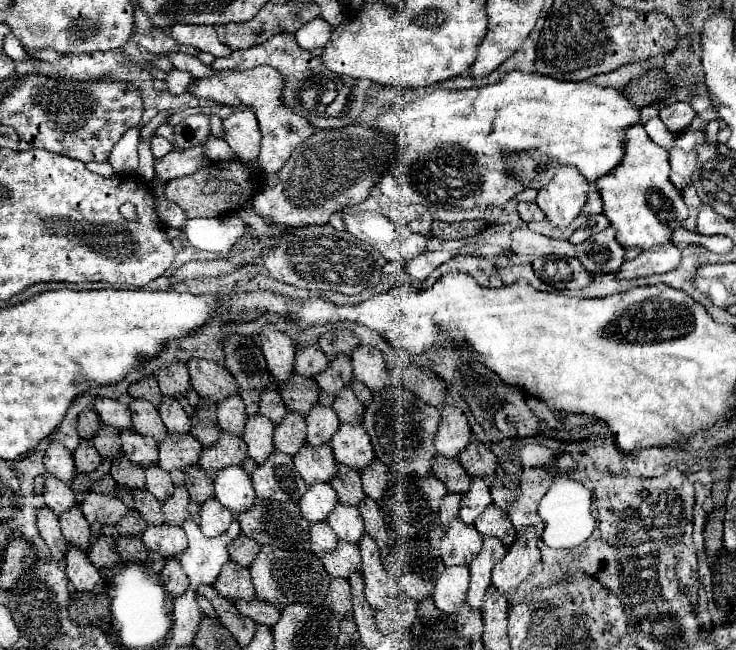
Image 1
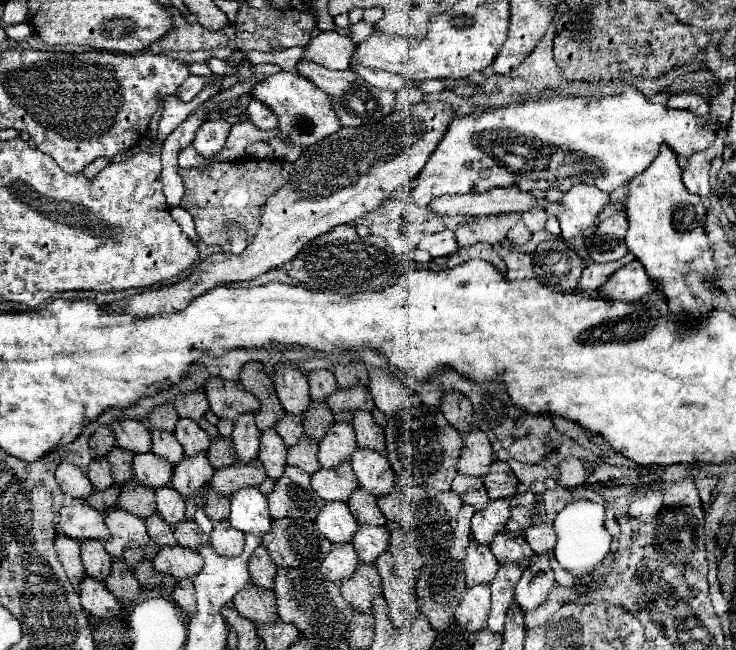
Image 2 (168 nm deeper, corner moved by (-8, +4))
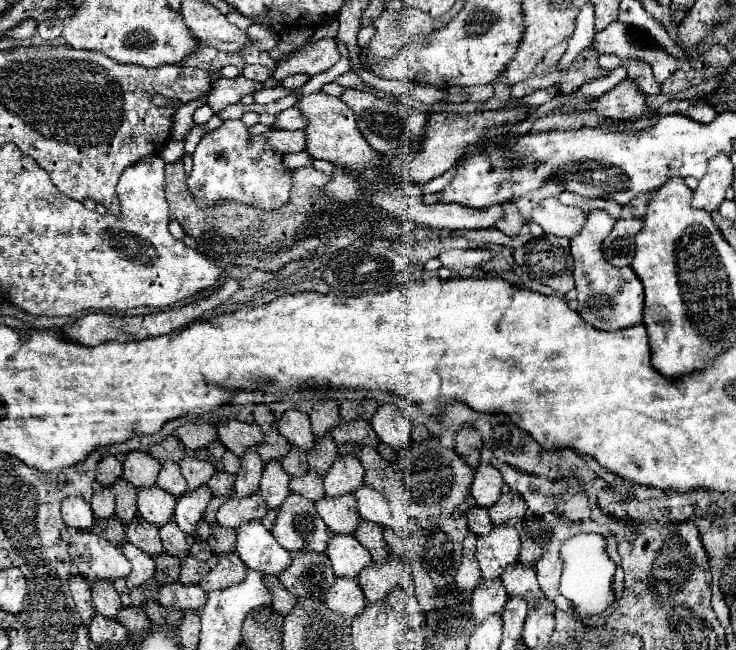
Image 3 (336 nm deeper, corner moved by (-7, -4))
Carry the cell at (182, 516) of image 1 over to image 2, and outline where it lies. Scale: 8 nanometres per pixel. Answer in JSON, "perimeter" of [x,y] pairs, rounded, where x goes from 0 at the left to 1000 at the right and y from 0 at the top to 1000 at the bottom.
{"perimeter":[[[249,797],[243,806],[238,806],[238,828],[243,837],[260,843],[260,846],[270,846],[276,837],[284,837],[284,822],[279,822],[265,800],[254,800]]]}

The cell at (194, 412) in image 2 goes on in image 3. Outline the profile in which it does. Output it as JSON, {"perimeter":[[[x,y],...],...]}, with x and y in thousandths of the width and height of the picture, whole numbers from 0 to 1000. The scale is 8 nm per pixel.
{"perimeter":[[[255,649],[255,652],[245,655],[239,662],[239,668],[247,677],[247,683],[253,686],[253,692],[261,692],[261,695],[283,689],[288,680],[296,677],[296,668],[293,668],[291,655],[285,655],[285,652],[266,652],[266,649]]]}

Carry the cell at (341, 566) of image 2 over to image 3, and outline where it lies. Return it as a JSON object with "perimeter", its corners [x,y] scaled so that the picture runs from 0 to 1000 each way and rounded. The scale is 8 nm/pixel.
{"perimeter":[[[457,889],[451,905],[443,914],[443,932],[451,942],[465,945],[470,954],[481,954],[495,942],[495,914],[484,892],[478,889]]]}

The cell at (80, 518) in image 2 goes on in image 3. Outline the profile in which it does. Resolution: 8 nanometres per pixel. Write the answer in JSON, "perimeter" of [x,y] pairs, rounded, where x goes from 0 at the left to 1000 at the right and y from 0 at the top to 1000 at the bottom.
{"perimeter":[[[103,818],[98,825],[92,852],[98,858],[98,880],[120,895],[177,886],[177,865],[163,843],[128,818]]]}

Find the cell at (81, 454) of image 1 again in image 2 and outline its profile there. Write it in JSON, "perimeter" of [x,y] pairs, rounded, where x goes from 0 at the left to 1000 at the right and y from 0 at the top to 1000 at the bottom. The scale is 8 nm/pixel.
{"perimeter":[[[126,705],[126,711],[118,720],[118,732],[132,754],[143,754],[154,742],[145,705]]]}

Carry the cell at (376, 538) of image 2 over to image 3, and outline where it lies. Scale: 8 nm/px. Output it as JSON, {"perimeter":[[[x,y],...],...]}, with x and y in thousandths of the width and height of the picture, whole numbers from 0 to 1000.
{"perimeter":[[[527,855],[522,868],[503,868],[503,874],[497,874],[489,886],[486,886],[486,898],[495,911],[495,920],[500,929],[516,926],[524,920],[524,914],[530,914],[530,908],[546,902],[546,880],[549,880],[549,868],[535,858]]]}

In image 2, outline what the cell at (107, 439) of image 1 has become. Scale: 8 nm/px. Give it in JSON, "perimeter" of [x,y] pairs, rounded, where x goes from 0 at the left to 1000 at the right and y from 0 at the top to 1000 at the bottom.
{"perimeter":[[[151,689],[151,695],[145,698],[145,711],[151,714],[151,726],[159,745],[167,748],[181,735],[181,698],[170,689]]]}

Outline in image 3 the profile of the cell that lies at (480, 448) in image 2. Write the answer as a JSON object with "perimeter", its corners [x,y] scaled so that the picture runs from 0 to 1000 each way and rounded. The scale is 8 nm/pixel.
{"perimeter":[[[652,714],[647,720],[641,763],[652,782],[666,782],[666,775],[674,775],[677,763],[682,760],[682,751],[685,751],[682,729],[668,714]]]}

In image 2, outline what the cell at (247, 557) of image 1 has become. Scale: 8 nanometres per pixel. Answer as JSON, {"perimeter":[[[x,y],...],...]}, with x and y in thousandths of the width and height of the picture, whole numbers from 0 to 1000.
{"perimeter":[[[352,840],[344,855],[341,855],[341,868],[338,868],[338,880],[341,880],[341,892],[349,902],[357,905],[371,905],[371,889],[374,889],[374,865],[368,862],[365,849],[360,840]]]}

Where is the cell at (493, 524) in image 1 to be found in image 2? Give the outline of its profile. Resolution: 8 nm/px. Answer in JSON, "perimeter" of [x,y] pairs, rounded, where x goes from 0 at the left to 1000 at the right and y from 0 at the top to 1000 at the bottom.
{"perimeter":[[[678,818],[678,825],[667,834],[667,846],[678,865],[702,865],[708,871],[716,871],[724,855],[724,846],[708,822],[692,825],[689,818]]]}

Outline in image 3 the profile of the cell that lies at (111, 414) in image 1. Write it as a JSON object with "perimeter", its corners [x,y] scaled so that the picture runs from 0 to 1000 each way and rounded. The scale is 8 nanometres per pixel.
{"perimeter":[[[177,695],[168,705],[168,735],[188,754],[212,745],[217,714],[198,695]]]}

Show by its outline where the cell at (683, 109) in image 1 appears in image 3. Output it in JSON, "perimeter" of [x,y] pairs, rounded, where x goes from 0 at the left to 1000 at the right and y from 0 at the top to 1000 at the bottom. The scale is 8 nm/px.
{"perimeter":[[[908,154],[891,172],[894,172],[894,178],[927,175],[927,178],[935,178],[935,182],[948,185],[954,191],[967,188],[973,182],[973,169],[954,154]]]}

